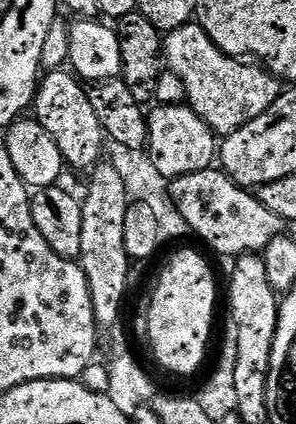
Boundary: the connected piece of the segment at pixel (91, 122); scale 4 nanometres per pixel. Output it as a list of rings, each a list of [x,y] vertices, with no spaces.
[[[54,70],[47,73],[37,87],[34,101],[35,119],[45,128],[57,143],[65,165],[76,170],[92,170],[101,163],[106,145],[106,135],[100,124],[97,105],[84,92],[81,81],[69,71]]]

